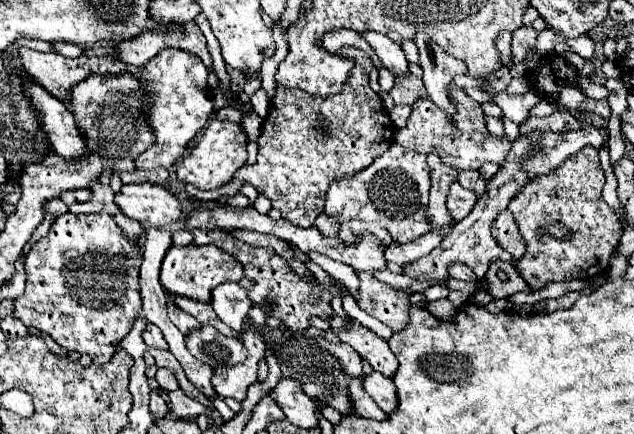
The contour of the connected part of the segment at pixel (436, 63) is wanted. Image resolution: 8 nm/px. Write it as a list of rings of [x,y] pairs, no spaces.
[[[417,32],[413,40],[419,48],[419,66],[423,68],[423,82],[429,98],[443,110],[453,114],[453,104],[449,100],[449,84],[455,76],[465,74],[465,64],[461,60],[443,52],[425,32]]]

